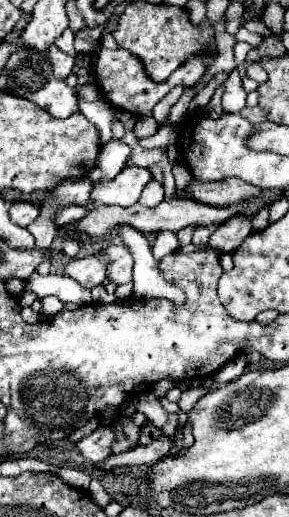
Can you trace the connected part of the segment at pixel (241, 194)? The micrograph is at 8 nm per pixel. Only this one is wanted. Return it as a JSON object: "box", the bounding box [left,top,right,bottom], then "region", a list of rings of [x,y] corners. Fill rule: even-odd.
{"box":[184,177,262,207],"region":[[[228,177],[228,179],[216,181],[216,183],[200,183],[200,181],[192,179],[184,191],[188,193],[190,199],[208,203],[214,207],[226,207],[232,203],[262,195],[260,189],[248,185],[246,181],[240,181],[236,177]]]}

